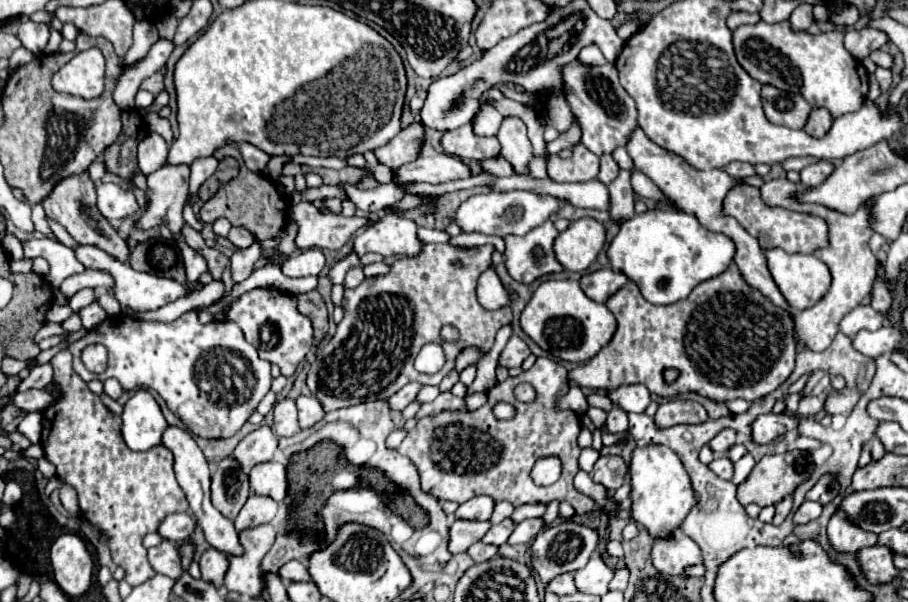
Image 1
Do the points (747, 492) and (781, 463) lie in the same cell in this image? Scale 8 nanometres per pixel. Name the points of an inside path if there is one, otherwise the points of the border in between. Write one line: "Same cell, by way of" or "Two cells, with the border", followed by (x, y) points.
Same cell, by way of (767, 483)

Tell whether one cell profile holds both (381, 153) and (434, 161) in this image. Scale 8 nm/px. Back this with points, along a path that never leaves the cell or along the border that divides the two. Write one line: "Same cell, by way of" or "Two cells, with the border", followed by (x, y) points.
Two cells, with the border (392, 174), (396, 173), (398, 168), (414, 162), (414, 160), (420, 157), (427, 142), (426, 127)

